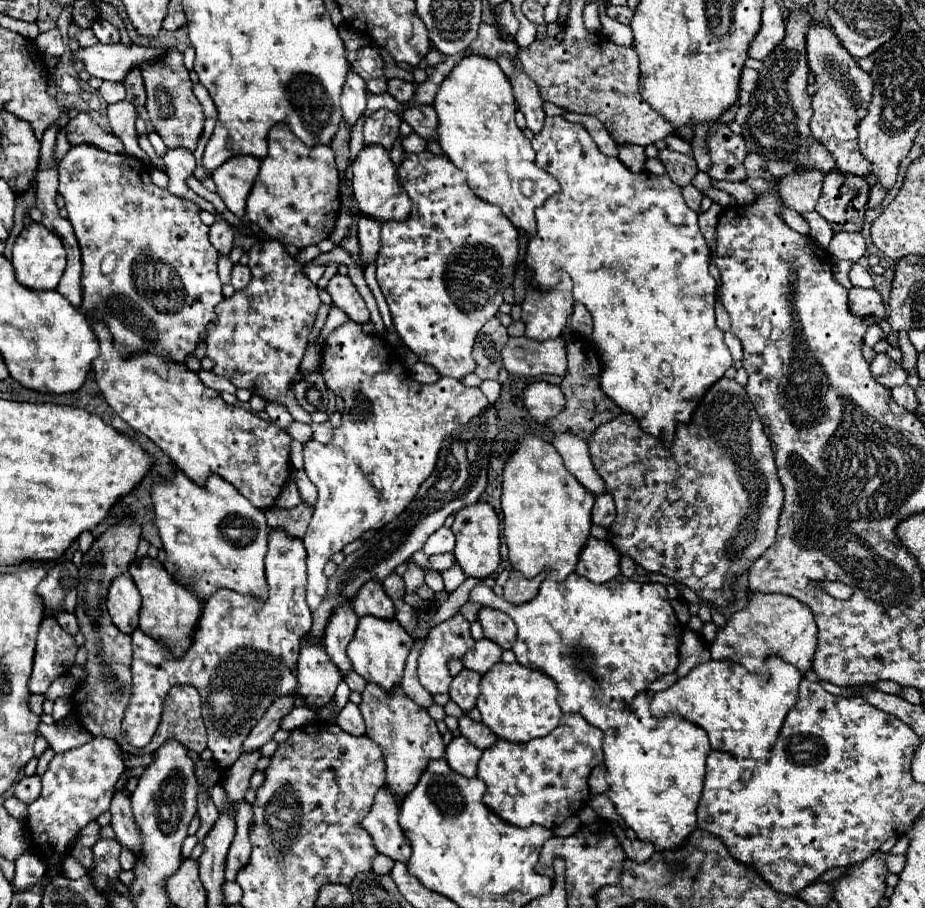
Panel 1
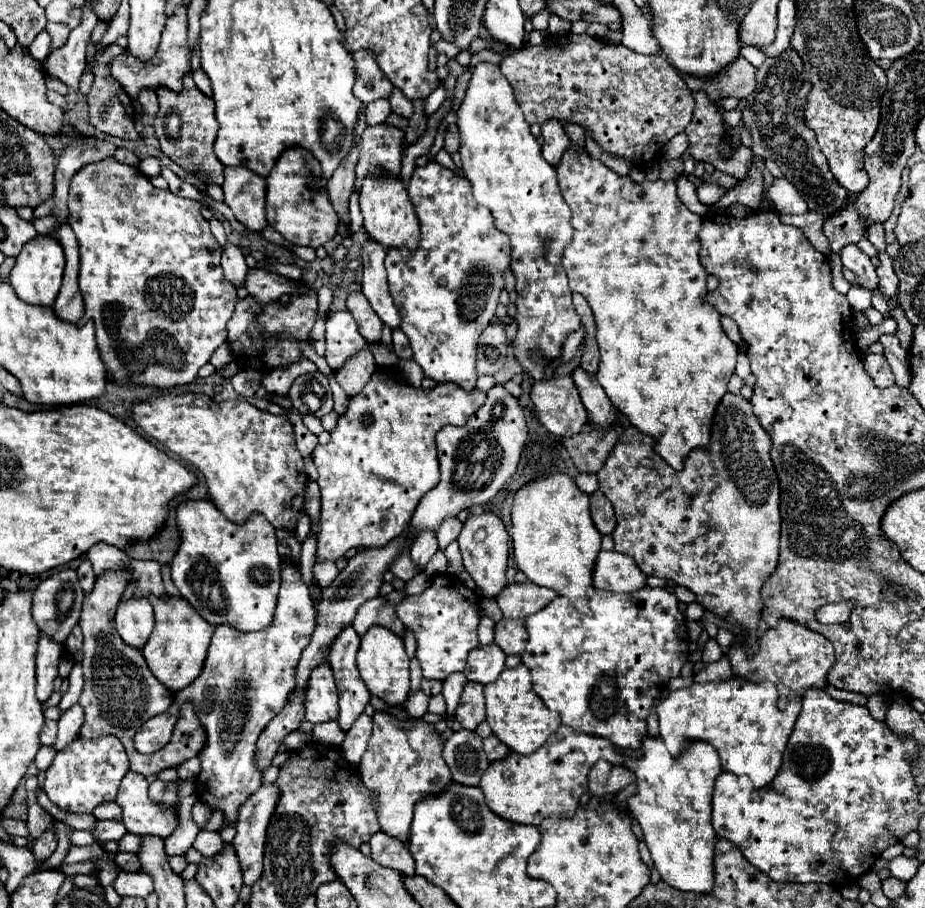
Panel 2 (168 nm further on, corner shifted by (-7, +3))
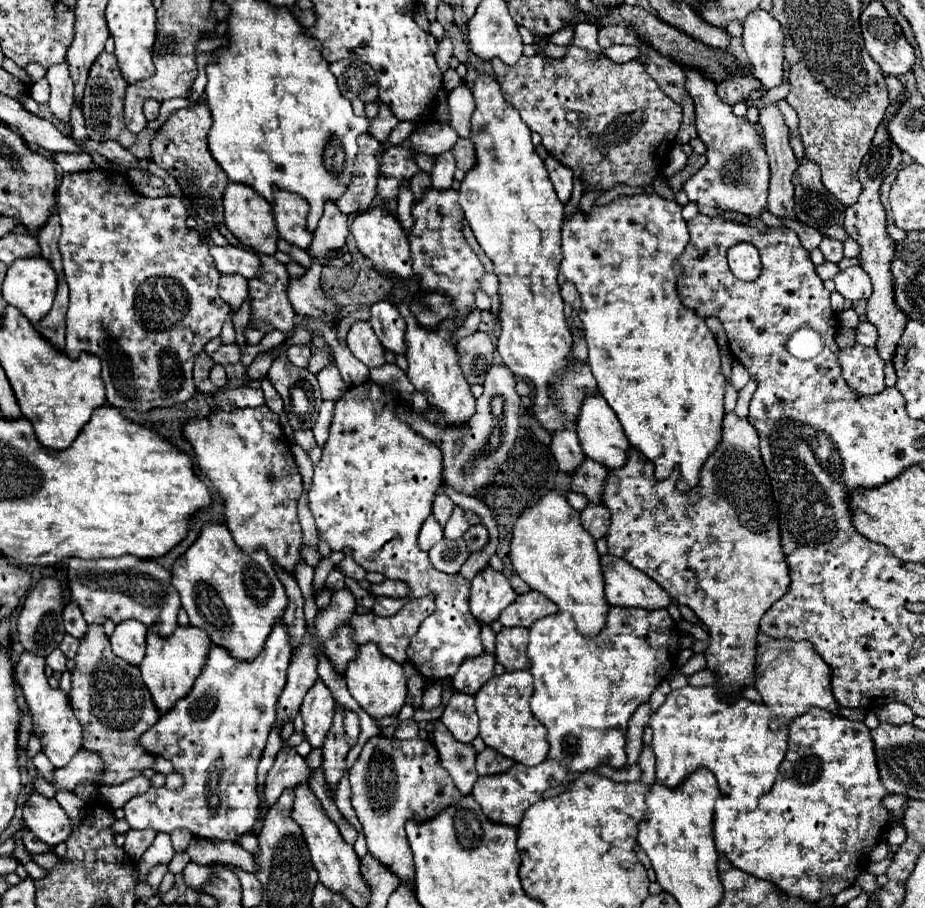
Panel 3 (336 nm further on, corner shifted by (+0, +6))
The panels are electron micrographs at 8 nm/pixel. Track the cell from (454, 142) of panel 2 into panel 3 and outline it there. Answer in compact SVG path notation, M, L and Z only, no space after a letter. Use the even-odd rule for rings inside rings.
M458 138L458 142L450 150L456 158L456 166L468 172L474 166L474 144L468 138Z

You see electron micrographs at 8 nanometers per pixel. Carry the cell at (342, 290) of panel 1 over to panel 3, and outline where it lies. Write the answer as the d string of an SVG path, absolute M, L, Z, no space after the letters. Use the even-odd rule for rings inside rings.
M358 320L352 324L346 344L350 348L350 352L362 360L368 368L374 366L382 366L384 360L384 346L378 342L374 330L370 328L370 324L366 320Z

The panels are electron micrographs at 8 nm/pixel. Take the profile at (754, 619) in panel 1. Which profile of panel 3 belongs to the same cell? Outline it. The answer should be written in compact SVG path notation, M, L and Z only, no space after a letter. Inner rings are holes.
M768 640L758 646L756 652L756 690L762 700L776 714L776 720L782 724L790 724L796 716L806 712L810 706L826 708L838 712L838 704L830 692L830 666L818 656L814 646L806 640Z

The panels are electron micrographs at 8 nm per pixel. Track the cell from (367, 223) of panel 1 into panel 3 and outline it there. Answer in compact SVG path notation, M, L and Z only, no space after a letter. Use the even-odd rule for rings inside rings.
M382 298L370 306L370 326L386 350L396 354L406 350L406 344L404 344L406 324L392 302Z

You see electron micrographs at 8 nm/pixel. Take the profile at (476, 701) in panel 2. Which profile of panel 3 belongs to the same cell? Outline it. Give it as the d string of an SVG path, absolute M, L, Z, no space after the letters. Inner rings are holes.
M454 690L450 702L442 712L444 726L460 742L472 742L478 734L478 714L474 708L474 696Z

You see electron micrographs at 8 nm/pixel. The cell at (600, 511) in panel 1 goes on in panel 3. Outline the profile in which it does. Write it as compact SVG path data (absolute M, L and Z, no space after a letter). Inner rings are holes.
M588 504L584 510L582 510L582 526L598 540L598 538L604 538L606 532L608 532L608 526L610 526L610 512L606 506L602 504Z

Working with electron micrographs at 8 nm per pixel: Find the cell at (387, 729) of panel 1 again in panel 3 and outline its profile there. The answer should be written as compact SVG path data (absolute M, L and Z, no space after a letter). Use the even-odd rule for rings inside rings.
M380 734L372 736L364 744L352 770L348 770L348 778L352 784L352 808L364 826L370 854L402 880L414 882L414 862L404 822L410 818L418 822L434 818L438 810L462 798L448 772L440 766L436 748L420 738L396 740Z

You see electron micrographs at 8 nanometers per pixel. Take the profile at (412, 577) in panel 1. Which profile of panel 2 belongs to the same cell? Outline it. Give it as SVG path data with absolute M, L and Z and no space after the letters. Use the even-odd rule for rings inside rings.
M427 529L421 531L421 535L417 535L417 539L411 545L411 559L417 563L417 567L425 567L425 563L435 555L435 551L439 549L437 545L437 533Z

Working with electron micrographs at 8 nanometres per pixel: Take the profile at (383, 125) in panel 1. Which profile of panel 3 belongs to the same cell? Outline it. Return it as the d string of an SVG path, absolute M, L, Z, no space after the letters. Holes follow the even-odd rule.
M368 132L358 136L358 154L354 158L354 172L350 176L350 182L346 186L346 192L338 198L338 208L344 214L356 214L358 210L368 210L376 198L376 186L378 186L378 176L380 176L380 166L382 166L382 154L384 148L378 140L374 140L374 136L370 136Z

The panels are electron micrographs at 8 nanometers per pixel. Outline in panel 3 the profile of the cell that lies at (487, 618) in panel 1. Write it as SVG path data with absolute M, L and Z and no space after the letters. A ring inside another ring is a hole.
M502 628L496 634L496 660L506 670L526 670L530 664L526 660L528 628Z

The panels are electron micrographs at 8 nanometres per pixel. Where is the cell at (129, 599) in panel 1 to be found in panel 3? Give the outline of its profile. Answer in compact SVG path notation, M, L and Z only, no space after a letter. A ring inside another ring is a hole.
M124 620L110 636L110 644L122 660L140 666L146 650L146 626L138 620Z

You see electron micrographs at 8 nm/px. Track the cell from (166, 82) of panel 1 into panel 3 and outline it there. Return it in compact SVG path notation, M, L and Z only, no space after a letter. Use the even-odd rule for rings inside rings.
M200 98L194 106L176 110L168 116L168 120L156 130L152 144L150 144L150 158L164 170L168 170L178 184L182 186L182 192L190 198L192 208L200 218L204 218L208 224L216 226L224 222L222 216L222 192L228 182L226 172L218 166L218 162L210 156L206 134L212 126L210 108L204 98Z

